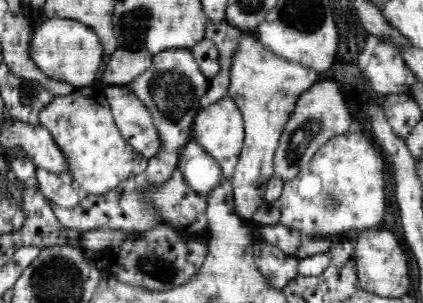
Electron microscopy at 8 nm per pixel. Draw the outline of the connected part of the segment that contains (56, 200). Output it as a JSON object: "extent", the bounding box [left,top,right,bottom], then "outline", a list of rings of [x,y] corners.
{"extent":[35,169,79,209],"outline":[[[38,169],[35,177],[39,181],[39,190],[41,190],[46,200],[53,201],[53,204],[71,209],[79,204],[79,196],[73,190],[71,180],[66,181],[65,178],[49,172],[45,169]]]}

